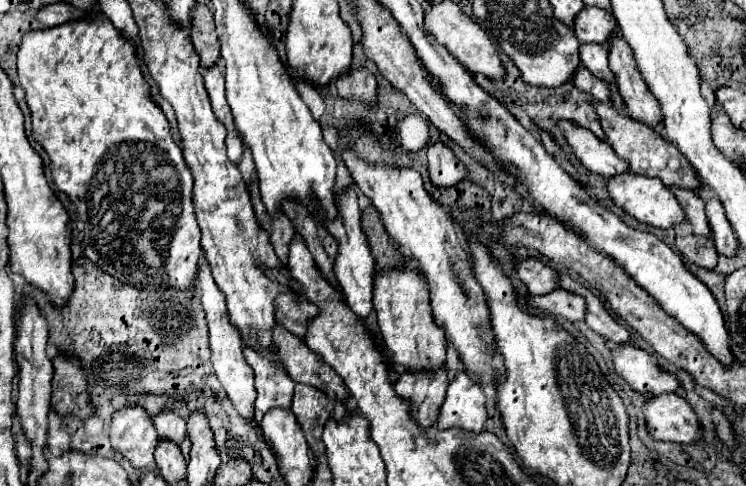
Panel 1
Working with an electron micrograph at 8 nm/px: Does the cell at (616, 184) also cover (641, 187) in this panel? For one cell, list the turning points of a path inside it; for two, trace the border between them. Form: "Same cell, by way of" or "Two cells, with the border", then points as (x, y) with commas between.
Same cell, by way of (628, 180)

